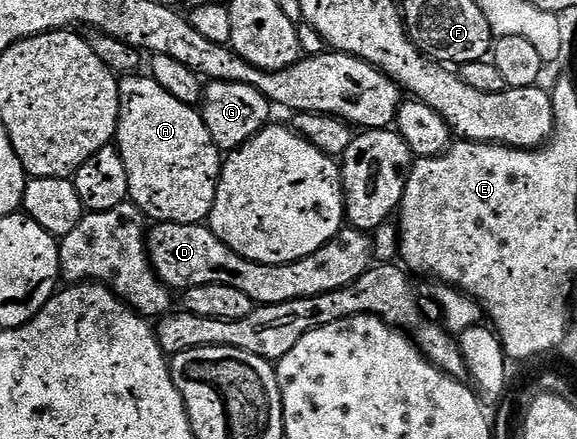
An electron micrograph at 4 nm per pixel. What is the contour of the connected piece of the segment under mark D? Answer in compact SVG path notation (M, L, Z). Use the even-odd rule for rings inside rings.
M156 222L150 227L147 235L147 254L151 258L151 266L155 274L172 291L182 292L195 286L205 284L225 284L229 288L237 288L237 292L245 292L249 300L260 306L272 306L289 300L297 300L305 296L317 296L321 292L333 292L333 288L345 288L345 284L353 284L357 276L361 276L373 265L372 239L362 230L344 228L329 244L317 248L309 256L296 262L274 266L261 264L233 252L213 231L210 225L173 224L172 222Z

